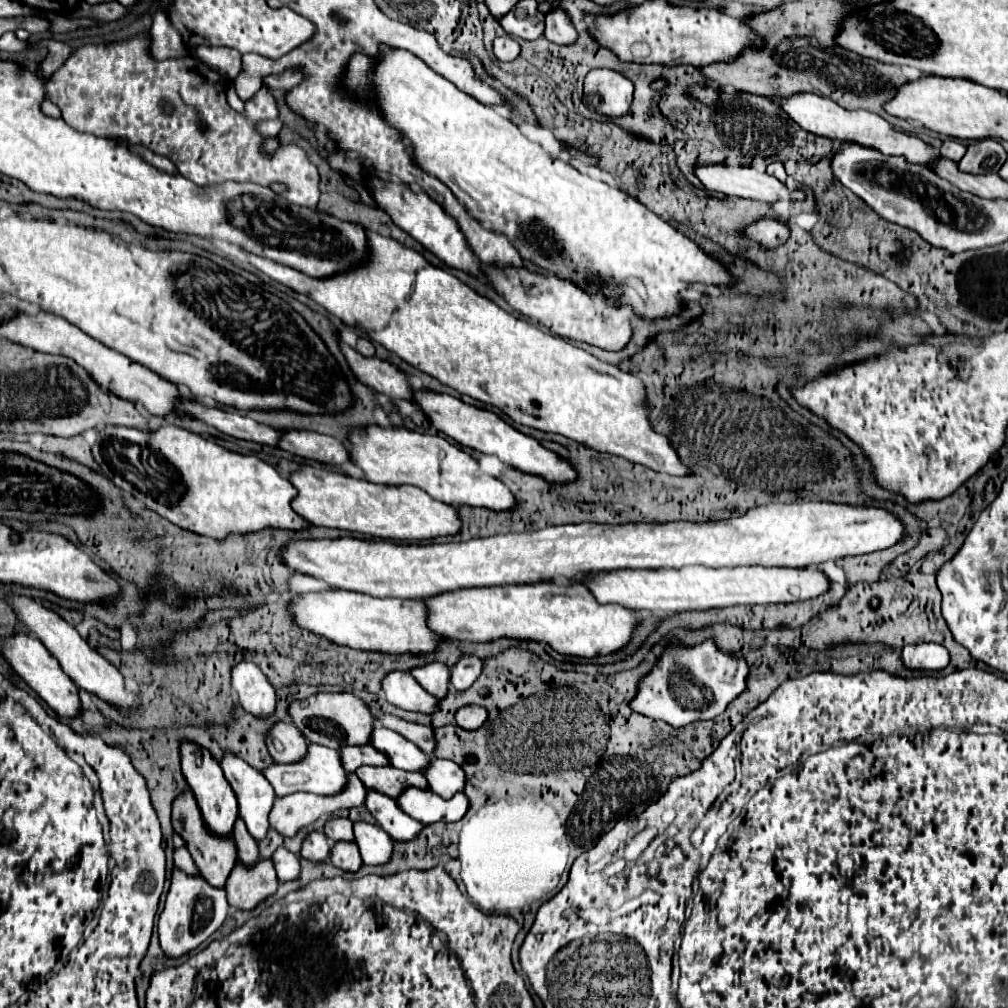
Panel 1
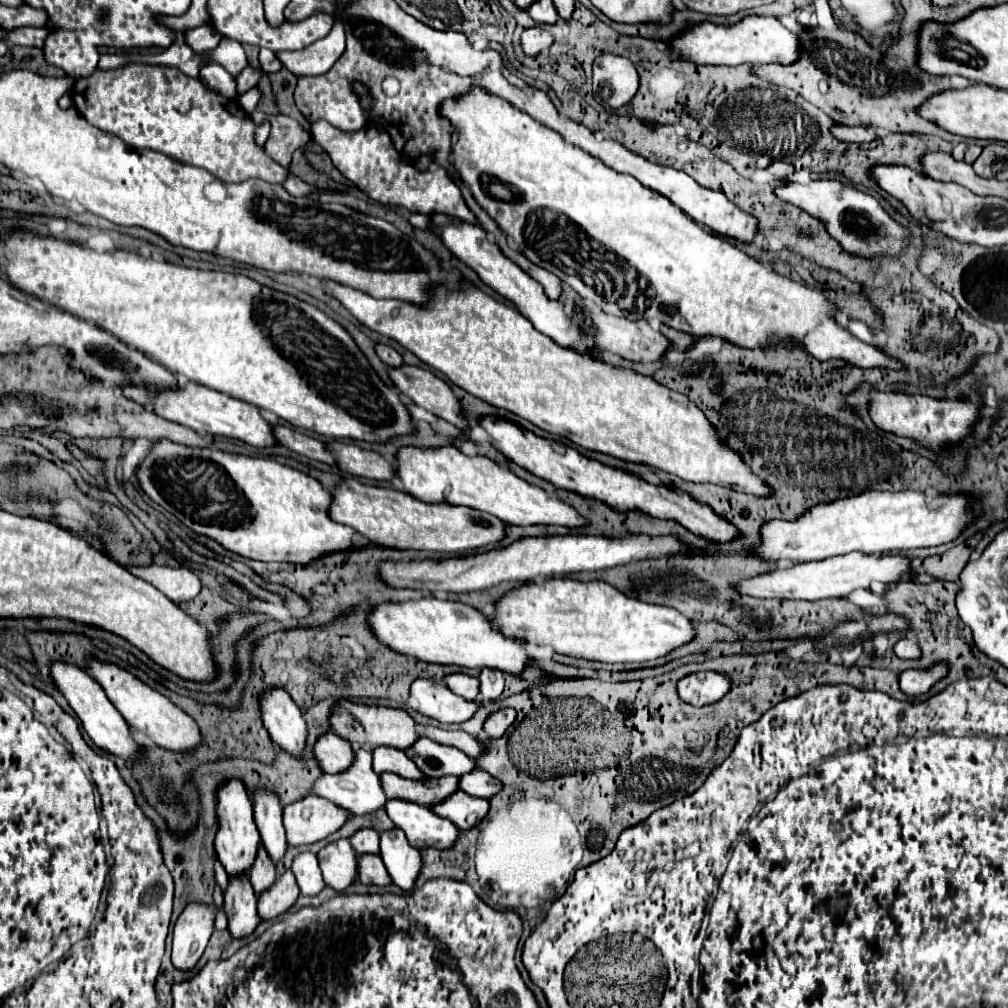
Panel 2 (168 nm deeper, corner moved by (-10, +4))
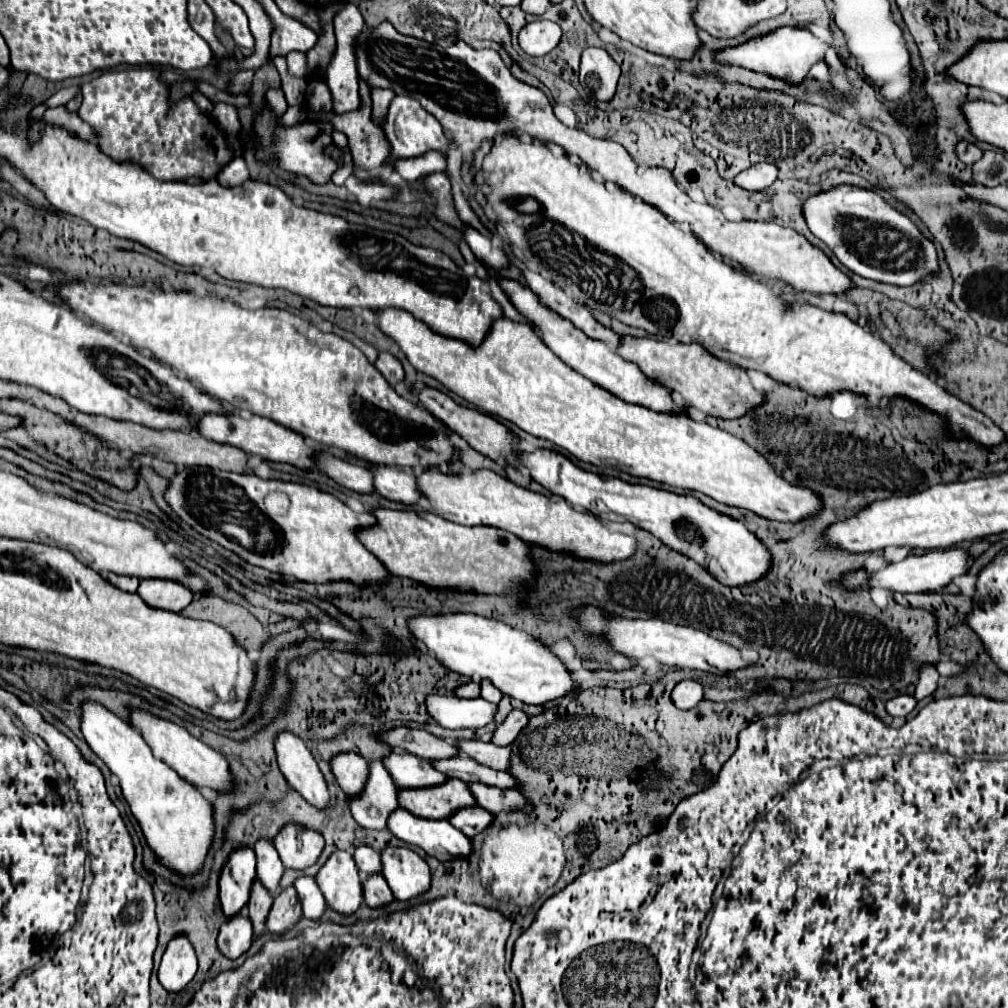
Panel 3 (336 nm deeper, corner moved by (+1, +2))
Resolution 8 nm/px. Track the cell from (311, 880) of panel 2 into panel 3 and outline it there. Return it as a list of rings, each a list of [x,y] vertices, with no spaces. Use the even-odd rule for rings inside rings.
[[[299,877],[295,881],[295,889],[297,889],[301,905],[303,905],[303,915],[311,921],[319,921],[327,903],[325,903],[325,897],[323,897],[321,889],[317,887],[315,879],[313,877]]]

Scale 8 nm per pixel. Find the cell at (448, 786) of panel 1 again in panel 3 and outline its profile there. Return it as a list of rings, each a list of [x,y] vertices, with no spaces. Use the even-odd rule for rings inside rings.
[[[469,785],[469,789],[473,791],[473,795],[477,797],[479,807],[487,809],[489,813],[497,815],[497,813],[509,813],[509,811],[523,811],[525,815],[529,815],[533,811],[533,805],[527,801],[525,795],[521,795],[515,789],[497,789],[497,787],[489,787],[489,785]]]

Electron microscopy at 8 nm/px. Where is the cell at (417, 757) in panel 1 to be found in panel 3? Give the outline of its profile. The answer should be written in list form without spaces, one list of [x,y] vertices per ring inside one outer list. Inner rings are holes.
[[[465,755],[453,757],[453,759],[443,759],[443,761],[433,761],[433,765],[441,773],[461,779],[465,783],[483,783],[483,785],[491,785],[491,787],[499,787],[499,789],[519,789],[521,787],[521,783],[515,777],[511,777],[511,773],[485,767]]]

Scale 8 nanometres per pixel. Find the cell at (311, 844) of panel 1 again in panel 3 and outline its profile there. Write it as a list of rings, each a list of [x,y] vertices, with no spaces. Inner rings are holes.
[[[335,851],[317,873],[317,885],[327,905],[343,915],[353,915],[363,903],[363,885],[353,857]]]

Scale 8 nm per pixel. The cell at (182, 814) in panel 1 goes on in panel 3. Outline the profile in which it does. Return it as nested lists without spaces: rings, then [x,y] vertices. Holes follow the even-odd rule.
[[[237,915],[221,925],[217,945],[227,959],[241,957],[243,953],[247,953],[251,943],[253,943],[253,927],[247,917]]]

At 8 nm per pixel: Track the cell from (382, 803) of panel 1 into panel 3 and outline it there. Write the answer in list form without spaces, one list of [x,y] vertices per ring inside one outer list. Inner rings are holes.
[[[397,809],[389,817],[389,831],[409,845],[421,847],[427,855],[439,861],[453,861],[473,851],[471,839],[455,829],[449,821],[425,821],[413,817],[405,809]]]

